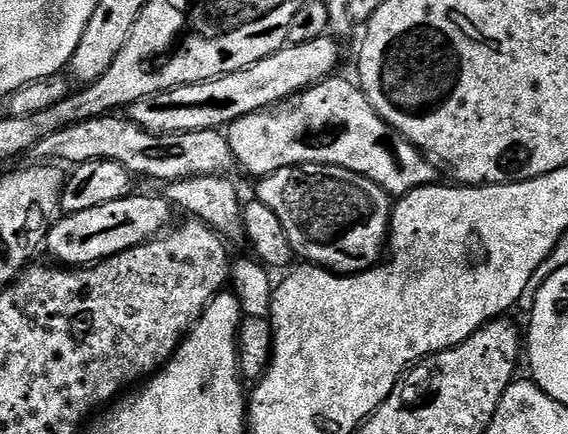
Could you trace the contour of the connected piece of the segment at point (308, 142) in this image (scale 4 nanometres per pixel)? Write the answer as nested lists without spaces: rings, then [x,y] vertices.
[[[338,78],[322,79],[273,109],[253,111],[229,124],[225,136],[235,164],[253,177],[265,177],[301,163],[336,165],[374,181],[391,197],[431,186],[439,168],[401,135],[394,134],[372,109],[357,82]]]

